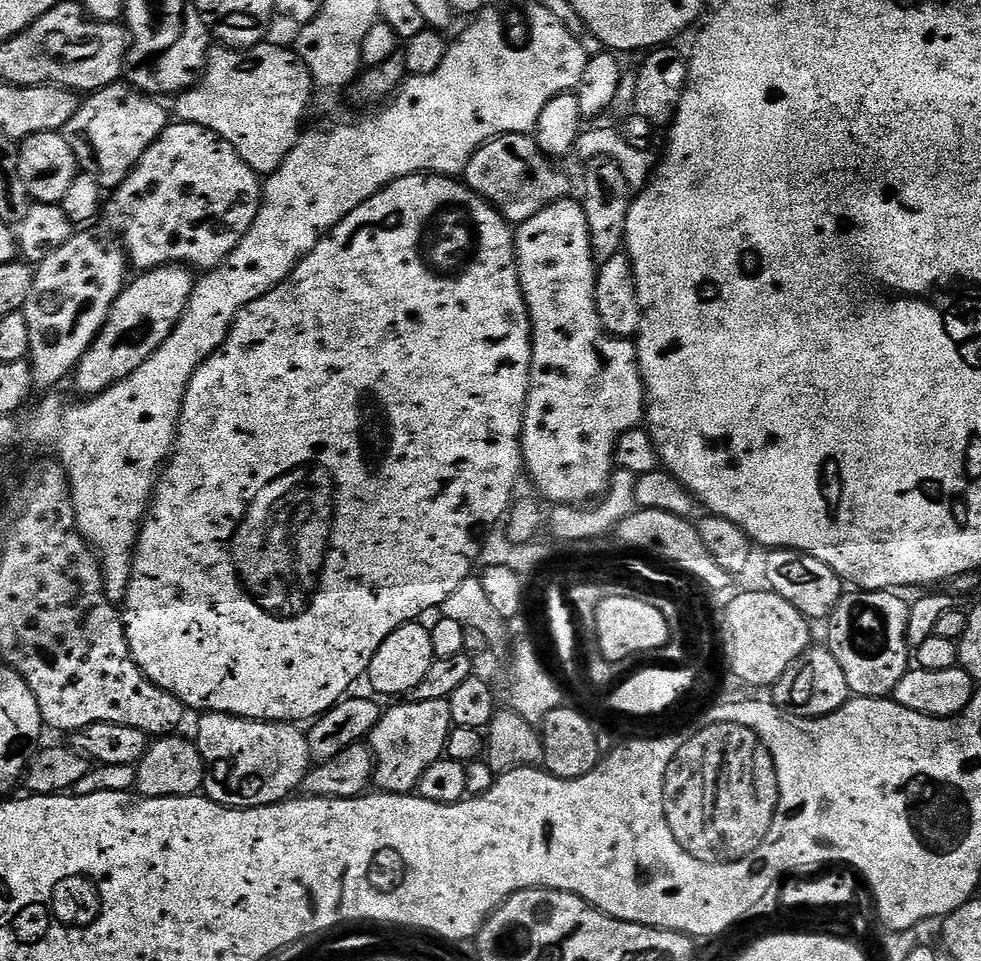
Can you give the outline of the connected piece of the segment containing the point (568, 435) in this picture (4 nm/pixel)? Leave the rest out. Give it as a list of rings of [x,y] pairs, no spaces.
[[[572,199],[556,200],[534,214],[534,218],[515,229],[514,239],[520,289],[528,307],[528,321],[532,324],[532,378],[524,407],[524,429],[520,435],[522,464],[526,476],[537,488],[535,491],[545,501],[552,500],[553,505],[580,506],[607,493],[618,438],[626,434],[626,430],[641,427],[646,405],[635,343],[628,338],[607,335],[602,318],[598,318],[598,265],[592,259],[590,230],[586,226],[583,203]]]

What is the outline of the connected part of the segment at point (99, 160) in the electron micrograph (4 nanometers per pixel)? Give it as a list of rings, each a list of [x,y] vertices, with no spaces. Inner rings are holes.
[[[117,82],[107,84],[105,88],[100,88],[97,92],[91,93],[81,103],[79,110],[74,114],[74,118],[70,118],[70,122],[66,122],[66,126],[62,129],[62,135],[66,138],[70,150],[74,150],[77,165],[87,175],[96,178],[100,189],[115,190],[130,174],[130,170],[134,170],[134,166],[140,161],[142,154],[146,154],[146,150],[150,150],[150,146],[168,127],[170,123],[169,109],[167,112],[160,104],[163,103],[159,99],[145,96],[143,92],[133,88],[131,84]]]

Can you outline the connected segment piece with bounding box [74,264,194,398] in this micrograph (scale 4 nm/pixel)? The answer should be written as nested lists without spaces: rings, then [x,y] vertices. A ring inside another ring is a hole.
[[[165,264],[162,268],[140,272],[137,277],[116,299],[96,340],[76,365],[74,381],[81,397],[97,396],[122,378],[134,374],[134,370],[138,370],[138,366],[142,366],[142,362],[146,362],[146,358],[170,338],[190,302],[194,276],[187,267]]]

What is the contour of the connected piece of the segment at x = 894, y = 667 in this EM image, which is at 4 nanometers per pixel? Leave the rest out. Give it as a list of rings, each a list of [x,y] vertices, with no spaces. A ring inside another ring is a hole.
[[[848,590],[827,621],[826,647],[838,658],[842,674],[846,674],[849,693],[857,696],[888,698],[895,693],[898,682],[910,671],[908,642],[909,601],[895,591],[865,592]]]

